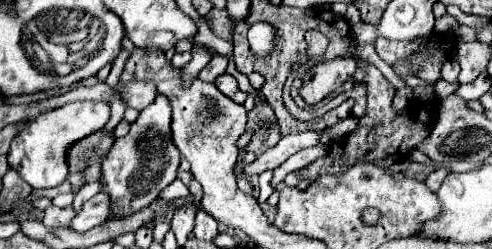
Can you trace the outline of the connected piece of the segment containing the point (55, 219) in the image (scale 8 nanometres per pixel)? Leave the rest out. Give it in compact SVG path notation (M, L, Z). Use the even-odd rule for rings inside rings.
M49 206L49 208L45 210L43 222L45 222L47 226L51 226L51 228L59 228L59 226L67 228L73 216L75 216L75 210L69 208L69 206L67 206L67 208L53 208L53 206Z

